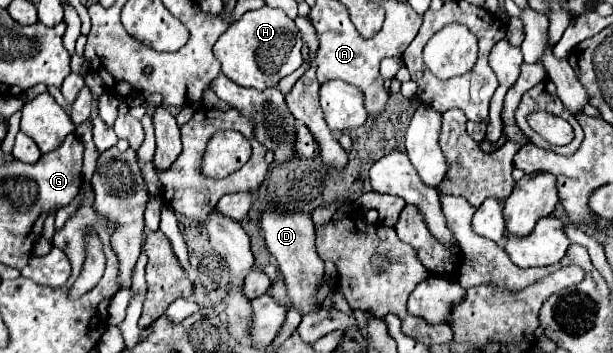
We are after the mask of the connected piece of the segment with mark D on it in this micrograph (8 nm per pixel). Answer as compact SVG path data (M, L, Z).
M268 206L262 214L260 228L264 230L264 240L266 240L268 252L272 256L276 256L276 260L280 264L280 272L284 274L284 284L288 288L288 296L290 296L292 304L298 306L302 314L316 310L314 296L316 296L316 290L318 290L322 274L324 274L324 262L316 254L316 246L314 246L316 232L314 232L312 216L302 214L302 212L280 214Z

